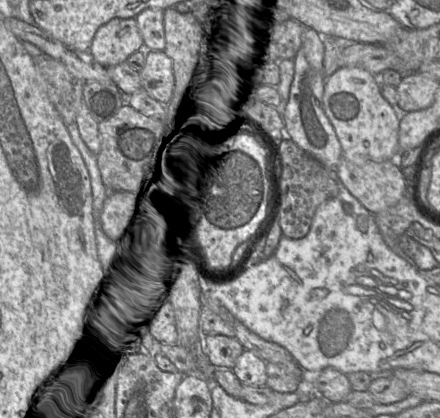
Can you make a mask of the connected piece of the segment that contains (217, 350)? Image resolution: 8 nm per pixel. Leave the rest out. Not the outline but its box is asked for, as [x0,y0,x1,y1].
[204,335,245,369]

